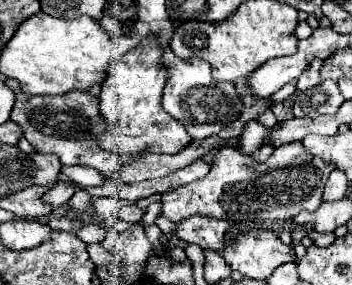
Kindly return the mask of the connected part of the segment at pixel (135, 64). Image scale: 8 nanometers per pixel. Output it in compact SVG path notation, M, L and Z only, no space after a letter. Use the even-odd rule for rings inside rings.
M147 37L139 47L119 57L119 61L111 63L99 95L101 115L109 127L105 135L97 137L97 143L101 149L113 151L119 155L137 155L143 151L177 153L191 141L185 126L169 113L165 113L165 109L161 107L165 75L167 73L165 73L165 67L161 65L161 53L155 37ZM145 101L153 101L153 103L145 103ZM145 105L153 105L151 117L147 117L149 107Z

